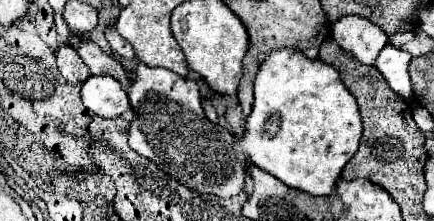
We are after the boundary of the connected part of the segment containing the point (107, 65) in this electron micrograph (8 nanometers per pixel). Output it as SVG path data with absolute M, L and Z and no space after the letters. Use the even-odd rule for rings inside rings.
M82 40L82 42L80 42L78 46L74 46L74 48L76 48L76 52L80 54L80 58L88 64L88 68L90 68L92 74L108 74L108 76L116 78L116 80L128 90L128 86L130 86L130 76L128 76L128 72L124 70L124 66L122 66L116 58L104 54L104 52L102 52L94 42L90 42L90 40Z

